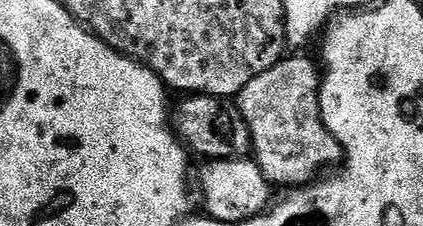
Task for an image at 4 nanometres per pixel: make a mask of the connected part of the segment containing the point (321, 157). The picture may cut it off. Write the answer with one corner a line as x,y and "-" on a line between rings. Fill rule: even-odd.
287,55
279,64
272,66
272,70
264,70
260,78
252,78
252,82
248,82
248,86
244,86
244,90
240,90
236,97
240,114
244,122
248,122
252,158
260,166
264,178
270,180
271,185
309,184
319,174
325,173
329,169
326,168
329,164
338,166
343,163
344,153
341,139
331,129
331,133
326,129
327,121
318,105
318,92
322,89
322,72
319,65
315,64
306,56

